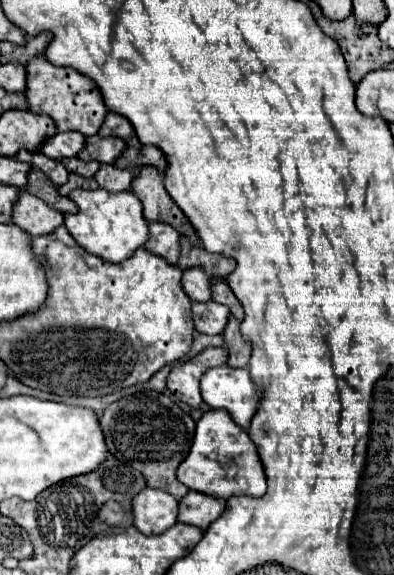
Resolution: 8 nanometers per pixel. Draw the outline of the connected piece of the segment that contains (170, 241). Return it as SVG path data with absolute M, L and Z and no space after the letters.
M148 223L148 227L150 237L144 247L176 265L180 255L180 233L168 223Z

